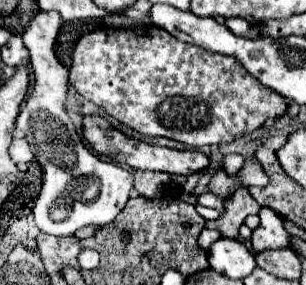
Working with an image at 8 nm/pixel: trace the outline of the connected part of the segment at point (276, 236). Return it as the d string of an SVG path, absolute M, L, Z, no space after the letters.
M261 207L259 211L261 225L253 229L251 235L251 245L255 251L265 251L265 249L281 249L289 245L289 233L283 227L281 215L271 211L269 207Z

